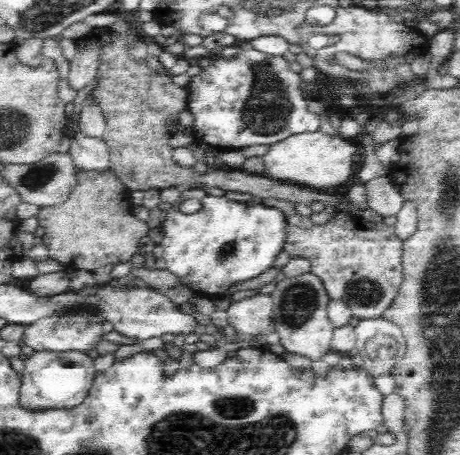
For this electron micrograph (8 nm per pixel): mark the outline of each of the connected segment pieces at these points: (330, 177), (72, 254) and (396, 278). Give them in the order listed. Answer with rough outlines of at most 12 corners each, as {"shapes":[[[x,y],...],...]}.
{"shapes":[[[320,130],[269,146],[265,176],[314,190],[347,182],[354,145]],[[76,169],[41,208],[49,259],[91,272],[140,254],[120,177]],[[294,202],[283,250],[310,263],[351,316],[380,318],[402,282],[397,226],[337,210],[324,224]]]}

